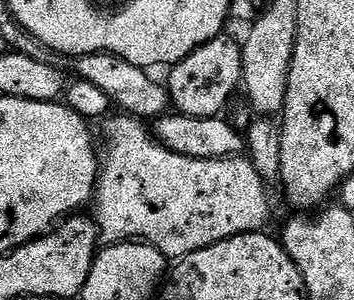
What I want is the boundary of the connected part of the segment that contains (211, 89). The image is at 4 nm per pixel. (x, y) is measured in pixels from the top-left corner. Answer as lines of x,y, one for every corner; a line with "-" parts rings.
220,37
198,47
192,55
170,68
171,76
165,79
170,95
170,106
180,115
189,117
222,116
231,94
240,90
243,82
243,48
238,42

